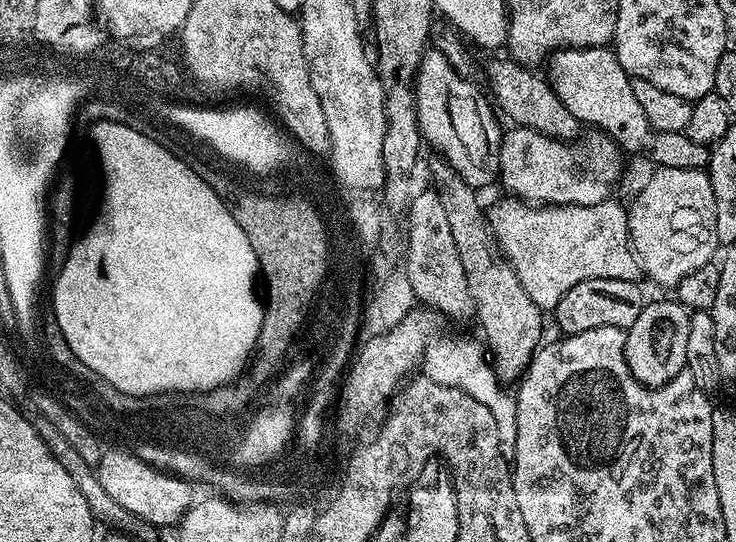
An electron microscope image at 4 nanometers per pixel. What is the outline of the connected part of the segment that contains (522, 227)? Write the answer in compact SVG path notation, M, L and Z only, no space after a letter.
M507 198L508 200L500 200L493 206L492 212L490 208L490 227L495 235L496 243L500 245L500 250L504 257L510 262L510 266L514 270L514 274L518 276L518 282L522 282L522 290L526 290L526 294L530 294L530 298L542 310L555 309L556 303L564 297L566 290L570 290L578 282L589 280L595 276L602 278L622 278L623 280L631 280L638 272L638 260L634 255L633 247L629 243L628 234L628 215L629 209L622 206L616 201L616 198L609 198L597 205L560 205L560 204L544 204L537 206L535 203L525 202L520 198Z

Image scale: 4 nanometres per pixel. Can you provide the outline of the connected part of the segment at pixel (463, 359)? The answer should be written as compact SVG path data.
M470 340L461 346L429 345L425 351L426 363L433 369L427 371L428 377L442 385L454 386L477 398L494 415L501 442L501 453L509 460L515 459L517 448L517 404L515 395L503 390L502 382L497 376L488 357L487 347L481 340Z

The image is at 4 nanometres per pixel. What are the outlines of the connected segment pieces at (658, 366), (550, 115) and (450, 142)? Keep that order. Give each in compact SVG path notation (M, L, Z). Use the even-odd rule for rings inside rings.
M647 301L638 318L627 329L624 342L624 357L628 369L645 387L660 387L672 380L687 367L686 347L690 336L691 311L680 301Z
M511 58L489 62L490 88L503 114L519 127L530 126L553 138L572 138L570 136L575 134L578 121L566 109L547 79L534 72L537 71Z
M447 70L448 72L442 72L440 74L436 72L422 72L418 76L418 86L415 85L415 105L416 105L416 122L420 131L421 139L428 145L428 143L438 152L447 163L451 166L456 173L459 174L463 180L470 185L470 187L477 190L482 190L484 186L492 184L498 176L498 172L488 172L491 167L489 163L490 158L484 154L484 138L482 132L484 130L484 122L486 122L485 115L470 113L470 109L467 109L468 104L474 99L476 93L480 91L477 83L471 83L466 80L456 70Z

